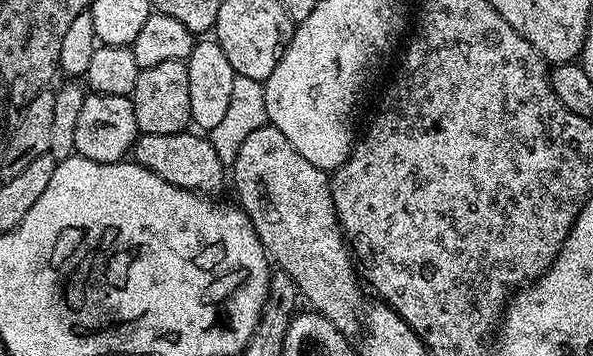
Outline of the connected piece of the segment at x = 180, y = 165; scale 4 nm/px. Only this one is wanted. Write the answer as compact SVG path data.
M194 131L172 135L143 133L134 143L133 160L176 187L193 189L195 193L203 195L214 195L222 185L224 166L220 155L216 155L216 147L212 147L210 140L205 136L197 137L197 135L202 136Z

